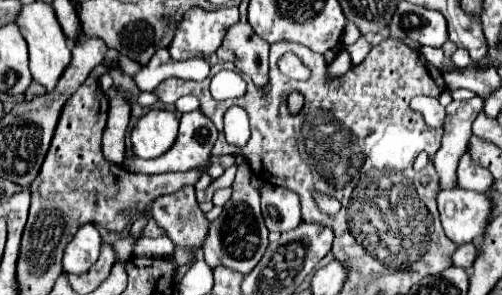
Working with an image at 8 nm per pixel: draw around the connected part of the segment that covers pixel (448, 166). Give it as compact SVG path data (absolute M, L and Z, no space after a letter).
M474 96L472 100L452 102L446 106L442 146L432 158L434 168L440 176L440 190L456 188L456 166L460 156L468 148L468 140L472 136L472 122L482 110L482 104L484 102Z

